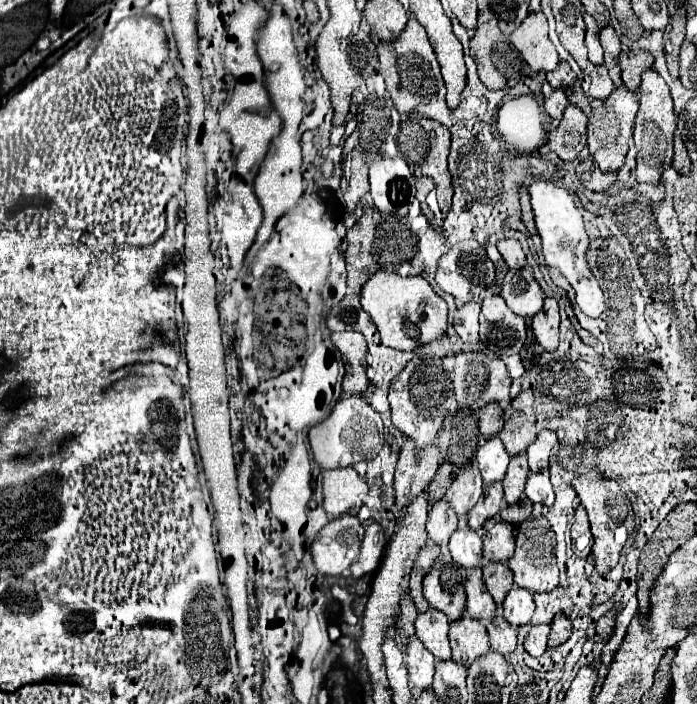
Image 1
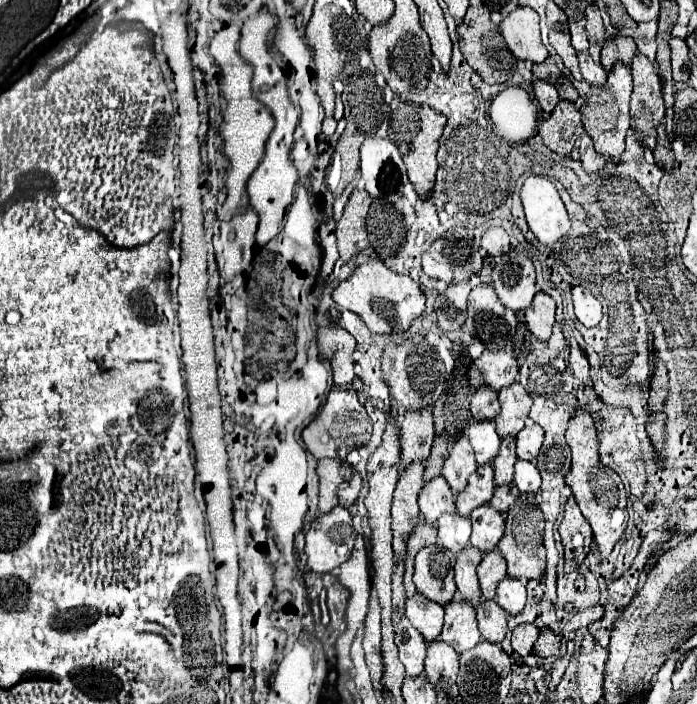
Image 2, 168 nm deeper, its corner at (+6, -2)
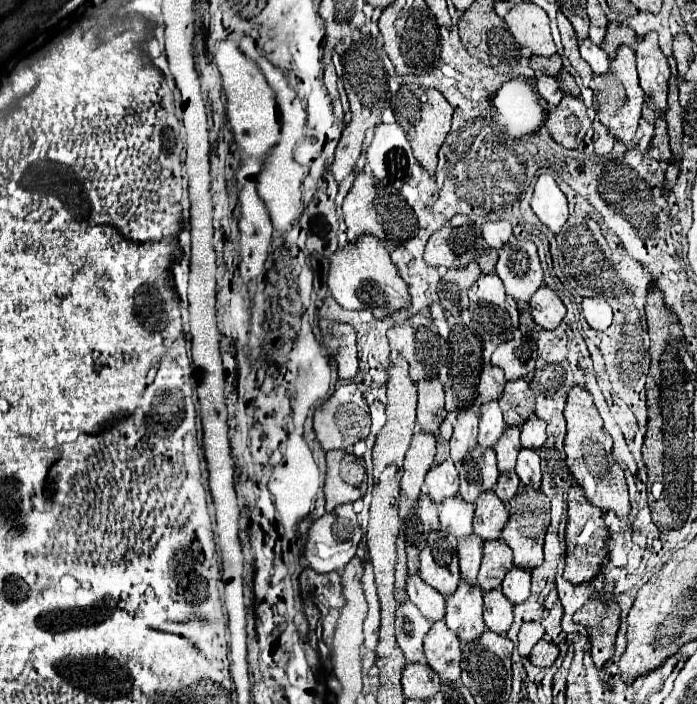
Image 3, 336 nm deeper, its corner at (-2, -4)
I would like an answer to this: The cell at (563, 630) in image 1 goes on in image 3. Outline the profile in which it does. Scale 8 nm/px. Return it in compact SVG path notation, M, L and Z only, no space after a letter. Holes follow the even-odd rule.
M539 640L529 654L529 662L535 664L535 666L541 666L541 668L549 668L557 660L557 656L559 656L559 650L553 642Z

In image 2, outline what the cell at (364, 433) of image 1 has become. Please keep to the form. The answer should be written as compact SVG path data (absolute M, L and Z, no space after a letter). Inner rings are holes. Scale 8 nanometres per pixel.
M333 388L327 396L325 406L317 414L317 418L303 430L303 442L305 442L307 450L317 460L323 460L323 458L341 458L341 460L345 460L345 456L351 450L361 448L369 442L371 430L373 430L373 422L371 422L369 414L365 412L363 404L359 402L357 392L355 390Z

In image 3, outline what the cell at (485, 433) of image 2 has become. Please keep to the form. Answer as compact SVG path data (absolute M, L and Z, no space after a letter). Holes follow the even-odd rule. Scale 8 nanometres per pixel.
M487 402L481 406L481 418L479 418L479 446L495 446L499 436L505 430L505 420L501 416L501 408L497 402Z

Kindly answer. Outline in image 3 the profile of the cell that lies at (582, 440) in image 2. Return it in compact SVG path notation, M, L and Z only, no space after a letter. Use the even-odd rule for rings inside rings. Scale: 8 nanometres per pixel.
M573 386L567 402L565 402L565 420L567 420L567 434L565 434L565 454L567 454L567 466L571 474L575 476L577 484L585 490L585 496L601 510L613 510L621 518L629 516L629 494L623 470L619 464L611 458L611 446L613 440L609 432L603 426L603 418L597 412L597 406L593 402L593 396L589 390L581 386Z

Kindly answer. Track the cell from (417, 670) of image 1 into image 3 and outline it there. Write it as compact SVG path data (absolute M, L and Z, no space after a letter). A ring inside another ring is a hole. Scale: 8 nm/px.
M405 600L397 606L395 612L395 636L397 644L403 650L405 658L411 662L421 662L423 656L423 638L429 632L431 622L423 618L423 614L413 606L413 602Z

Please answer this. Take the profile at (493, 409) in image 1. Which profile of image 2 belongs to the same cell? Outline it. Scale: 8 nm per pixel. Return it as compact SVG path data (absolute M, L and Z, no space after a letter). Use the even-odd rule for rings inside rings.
M479 388L471 400L471 414L475 420L495 420L499 412L497 392L491 388Z

